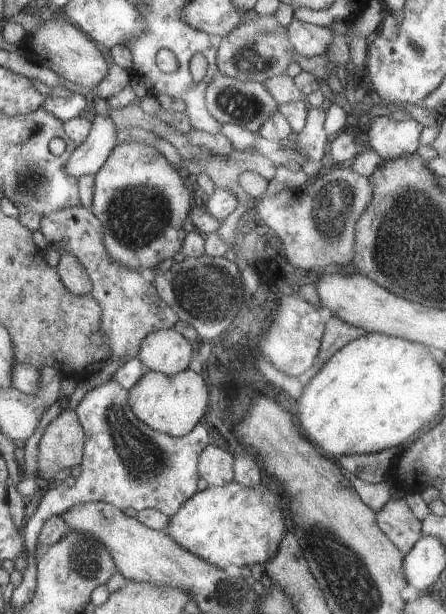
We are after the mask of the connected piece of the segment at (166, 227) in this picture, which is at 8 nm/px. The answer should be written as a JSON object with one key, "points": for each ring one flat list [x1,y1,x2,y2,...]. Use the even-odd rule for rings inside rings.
{"points":[[121,143,94,175,90,210,102,223,108,255,120,265,142,273,176,255,184,243,182,223,190,213,190,191,164,155,148,143]]}

